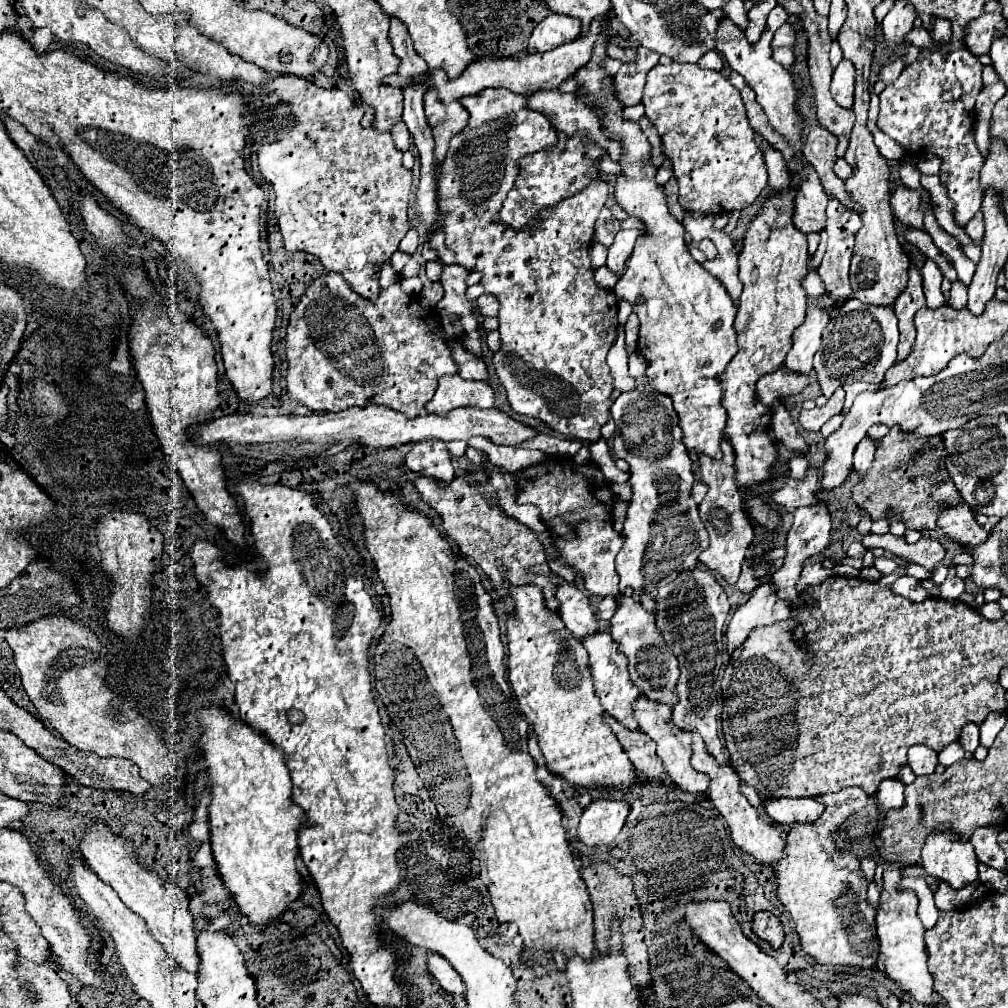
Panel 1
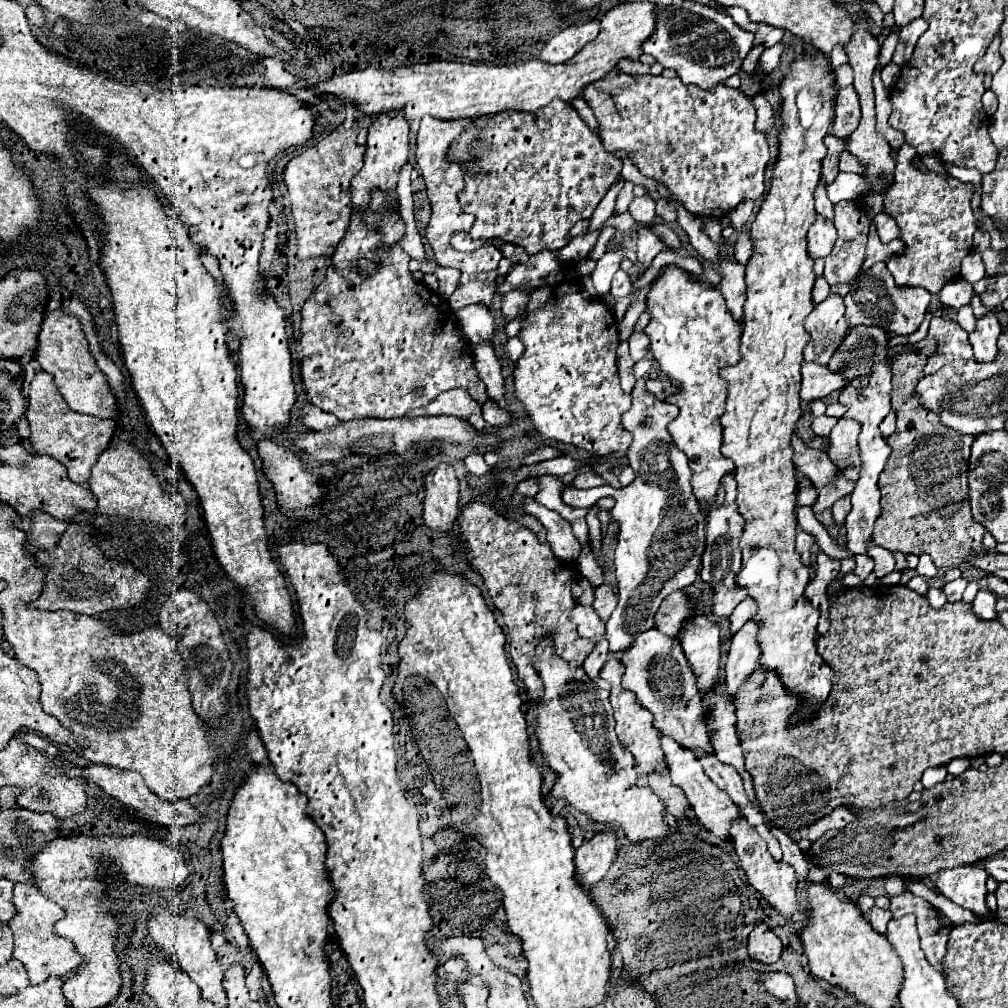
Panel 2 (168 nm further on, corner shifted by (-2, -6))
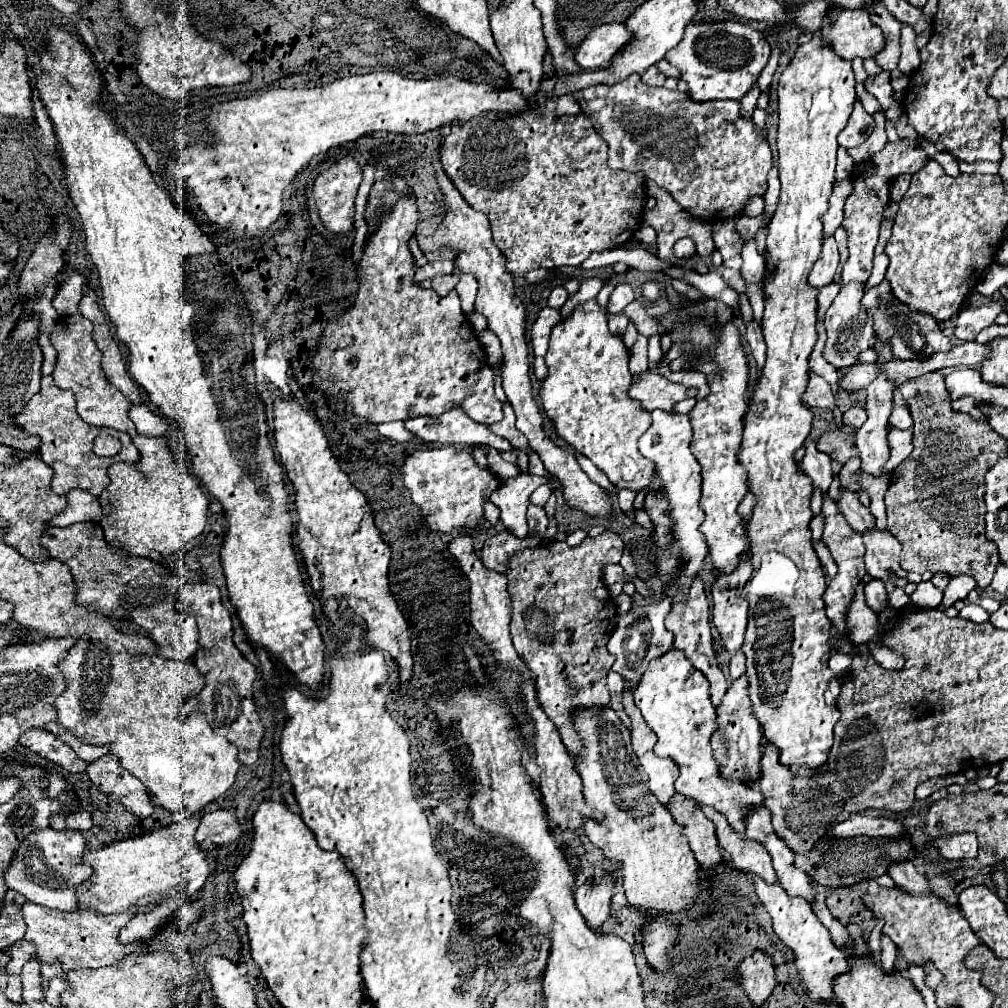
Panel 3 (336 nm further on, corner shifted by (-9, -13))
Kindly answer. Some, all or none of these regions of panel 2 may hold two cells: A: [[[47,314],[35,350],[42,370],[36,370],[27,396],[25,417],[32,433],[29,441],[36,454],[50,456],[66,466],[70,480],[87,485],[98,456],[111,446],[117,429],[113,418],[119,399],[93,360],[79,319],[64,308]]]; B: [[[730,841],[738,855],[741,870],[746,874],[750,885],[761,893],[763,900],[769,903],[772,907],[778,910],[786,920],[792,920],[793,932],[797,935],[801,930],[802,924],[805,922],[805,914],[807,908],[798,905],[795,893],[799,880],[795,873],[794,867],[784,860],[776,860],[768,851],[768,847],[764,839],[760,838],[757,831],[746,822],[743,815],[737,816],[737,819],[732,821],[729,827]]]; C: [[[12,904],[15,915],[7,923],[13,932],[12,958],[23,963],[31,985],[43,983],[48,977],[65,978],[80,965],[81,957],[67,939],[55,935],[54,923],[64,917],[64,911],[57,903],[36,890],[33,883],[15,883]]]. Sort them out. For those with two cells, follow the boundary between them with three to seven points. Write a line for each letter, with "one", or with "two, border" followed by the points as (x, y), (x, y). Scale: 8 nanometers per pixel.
A: two, border (42, 370), (45, 370), (52, 377), (56, 390), (73, 410), (102, 418), (112, 418)
B: one
C: one

